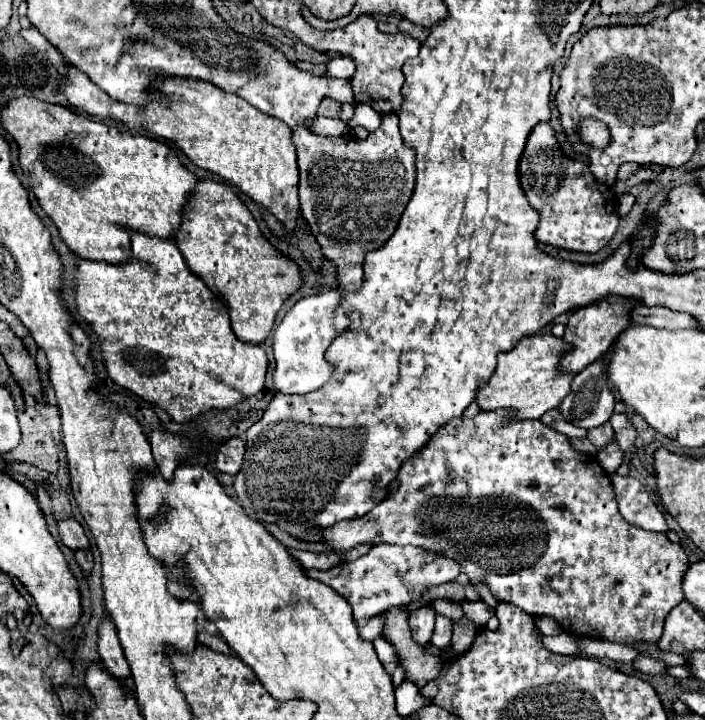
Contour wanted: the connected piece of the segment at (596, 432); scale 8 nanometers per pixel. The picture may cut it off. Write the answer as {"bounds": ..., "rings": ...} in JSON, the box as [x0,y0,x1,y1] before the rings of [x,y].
{"bounds":[588,423,614,447],"rings":[[[604,423],[600,427],[594,427],[592,431],[588,431],[588,439],[596,445],[596,447],[604,447],[614,435],[614,429],[610,423]]]}

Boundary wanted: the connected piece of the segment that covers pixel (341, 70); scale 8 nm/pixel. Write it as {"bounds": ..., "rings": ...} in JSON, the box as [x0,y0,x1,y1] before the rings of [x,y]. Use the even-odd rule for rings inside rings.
{"bounds":[328,55,356,79],"rings":[[[340,55],[340,57],[332,57],[328,61],[328,75],[330,77],[342,77],[342,79],[352,79],[352,75],[356,73],[356,63],[354,59]]]}

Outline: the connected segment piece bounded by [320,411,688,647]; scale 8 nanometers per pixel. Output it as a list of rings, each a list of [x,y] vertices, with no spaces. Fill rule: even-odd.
[[[480,411],[474,419],[454,419],[446,423],[418,453],[414,453],[398,471],[400,487],[388,495],[382,503],[378,503],[370,513],[356,519],[346,519],[340,523],[334,523],[332,527],[326,527],[322,535],[322,543],[328,545],[334,551],[350,551],[358,543],[396,543],[396,545],[416,545],[430,549],[438,555],[452,557],[460,561],[462,571],[470,577],[470,583],[486,583],[492,591],[492,595],[498,601],[514,603],[520,609],[524,609],[530,615],[536,617],[552,617],[556,623],[566,631],[568,635],[574,635],[576,639],[606,639],[620,645],[656,645],[662,637],[662,627],[666,615],[684,599],[682,595],[682,577],[688,569],[688,557],[684,549],[670,541],[664,533],[646,531],[640,527],[630,525],[618,511],[614,487],[610,481],[610,475],[600,467],[598,459],[594,455],[586,455],[576,451],[568,437],[554,431],[552,427],[546,427],[540,419],[508,419],[512,411]]]

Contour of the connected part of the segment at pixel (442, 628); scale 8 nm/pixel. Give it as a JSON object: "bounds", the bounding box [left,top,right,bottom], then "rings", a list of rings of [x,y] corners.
{"bounds":[430,615,452,647],"rings":[[[438,615],[436,617],[436,629],[434,629],[430,643],[434,647],[446,647],[446,645],[450,645],[450,639],[452,639],[452,621],[444,615]]]}

